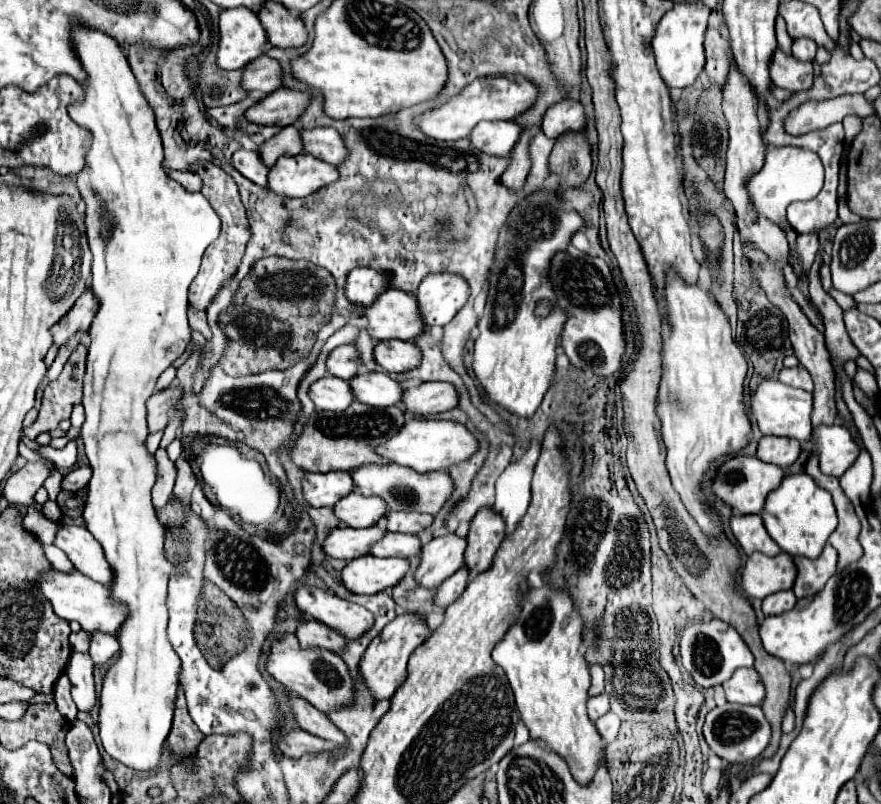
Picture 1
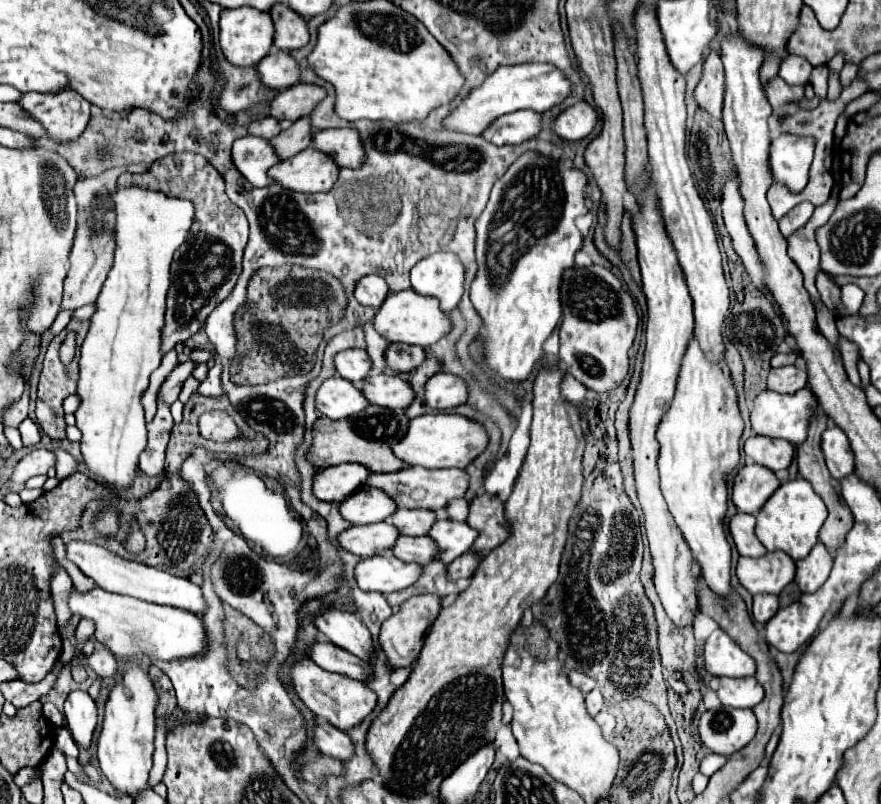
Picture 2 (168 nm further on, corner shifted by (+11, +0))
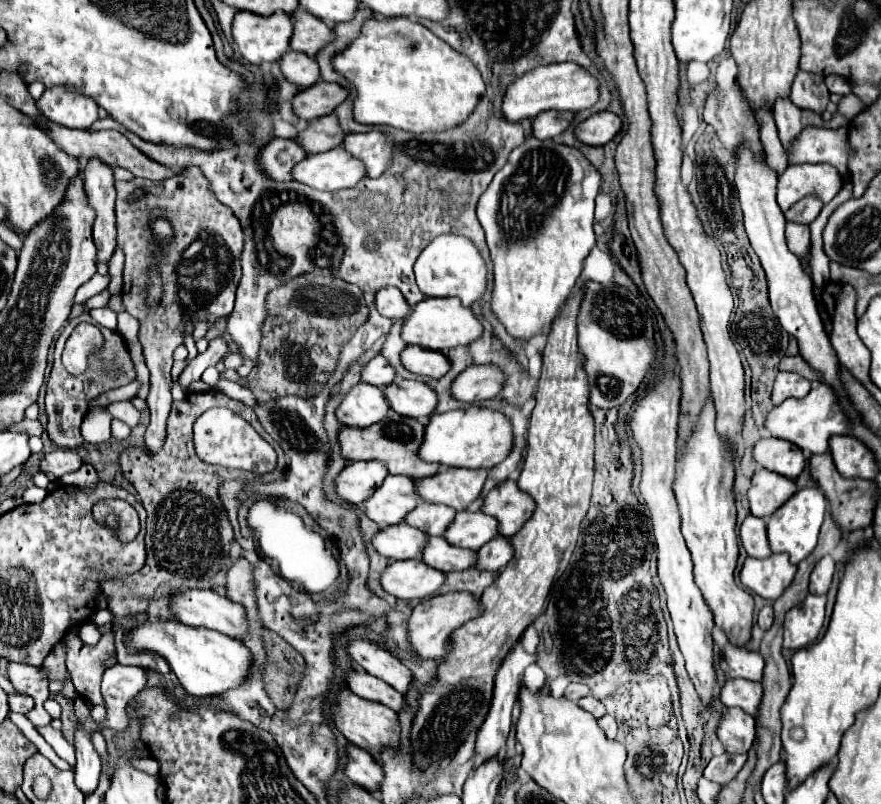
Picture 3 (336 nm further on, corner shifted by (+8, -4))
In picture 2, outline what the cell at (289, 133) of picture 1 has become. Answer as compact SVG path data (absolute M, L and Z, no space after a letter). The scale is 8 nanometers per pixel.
M302 117L298 121L294 121L288 129L280 131L276 137L270 139L270 145L274 147L274 153L278 155L278 159L290 159L292 155L304 151L306 147L310 147L310 137L312 137L312 127L310 127L310 119Z

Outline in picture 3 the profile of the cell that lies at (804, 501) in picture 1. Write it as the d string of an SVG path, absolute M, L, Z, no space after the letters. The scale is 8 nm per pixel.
M817 487L799 489L767 521L767 535L769 535L771 551L773 553L789 553L793 565L803 561L817 545L817 535L819 535L819 527L825 517L825 509L827 509L827 499L821 489L817 489Z

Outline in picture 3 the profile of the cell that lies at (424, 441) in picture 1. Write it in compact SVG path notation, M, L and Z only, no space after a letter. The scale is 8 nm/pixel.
M471 405L469 409L457 409L457 411L431 415L419 455L423 461L441 463L447 467L491 469L511 453L511 447L513 447L513 425L509 417L503 415L501 411Z

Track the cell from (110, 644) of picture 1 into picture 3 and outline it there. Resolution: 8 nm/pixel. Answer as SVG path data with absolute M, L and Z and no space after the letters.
M115 663L103 675L101 693L107 705L107 719L105 725L113 731L129 731L129 717L125 705L143 691L147 685L147 669L135 665L121 665Z

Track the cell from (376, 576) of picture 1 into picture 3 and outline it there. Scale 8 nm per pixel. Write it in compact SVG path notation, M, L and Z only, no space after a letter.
M419 559L393 561L381 577L381 585L397 599L425 599L437 595L445 583L445 573L425 565Z

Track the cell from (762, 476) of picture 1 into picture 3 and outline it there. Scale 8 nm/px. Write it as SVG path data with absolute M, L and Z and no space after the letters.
M757 469L747 491L751 513L755 517L771 517L795 491L797 485L793 479L785 479L767 469Z

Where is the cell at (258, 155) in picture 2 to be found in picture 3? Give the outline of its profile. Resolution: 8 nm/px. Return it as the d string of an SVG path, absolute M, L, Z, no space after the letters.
M273 139L261 149L259 161L261 161L263 171L271 179L289 181L293 179L291 175L293 167L305 157L307 157L305 149L301 149L295 139Z

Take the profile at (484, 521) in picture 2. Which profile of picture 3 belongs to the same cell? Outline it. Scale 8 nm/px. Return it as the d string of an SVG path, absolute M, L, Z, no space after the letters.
M507 479L507 481L499 483L495 489L491 489L483 501L483 513L499 519L499 533L505 537L513 537L521 529L521 525L529 519L529 515L533 515L533 507L535 507L535 503L533 503L531 495L525 495L517 487L517 481L511 481L511 479Z

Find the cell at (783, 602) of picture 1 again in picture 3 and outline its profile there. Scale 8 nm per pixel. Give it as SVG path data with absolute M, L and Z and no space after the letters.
M765 605L765 607L759 611L759 615L757 615L757 625L759 625L763 631L767 631L767 629L773 625L773 607L771 607L771 605Z

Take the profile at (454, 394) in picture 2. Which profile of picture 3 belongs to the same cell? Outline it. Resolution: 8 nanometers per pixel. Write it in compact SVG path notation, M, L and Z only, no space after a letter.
M471 365L451 385L451 393L459 401L479 403L493 399L505 385L505 373L493 365Z

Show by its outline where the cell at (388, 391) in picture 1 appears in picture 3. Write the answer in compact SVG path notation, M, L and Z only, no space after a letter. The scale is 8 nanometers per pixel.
M407 379L387 385L385 395L393 411L413 419L431 417L439 401L437 393L429 385L421 381L407 381Z

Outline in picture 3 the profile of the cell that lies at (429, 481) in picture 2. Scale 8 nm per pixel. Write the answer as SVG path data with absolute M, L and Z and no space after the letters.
M443 467L437 475L417 481L417 493L427 503L443 503L461 511L481 495L487 473L489 469Z

